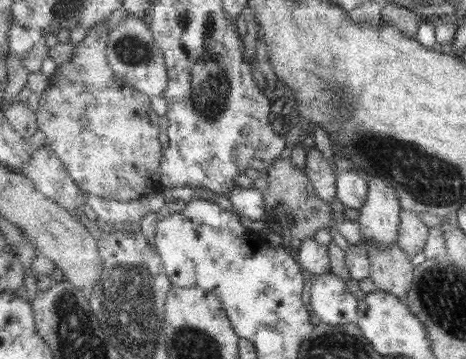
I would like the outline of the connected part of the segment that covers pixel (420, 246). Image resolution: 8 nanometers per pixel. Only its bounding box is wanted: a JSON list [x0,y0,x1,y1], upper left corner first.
[398,209,428,257]

